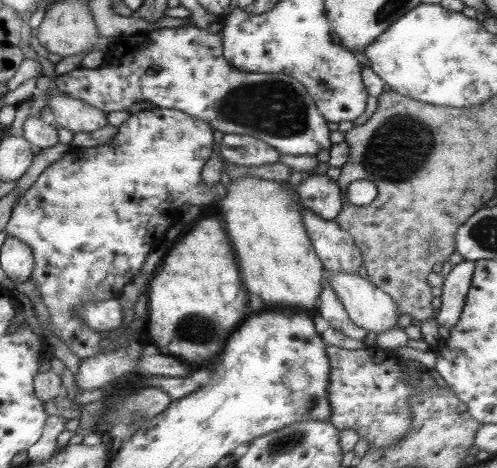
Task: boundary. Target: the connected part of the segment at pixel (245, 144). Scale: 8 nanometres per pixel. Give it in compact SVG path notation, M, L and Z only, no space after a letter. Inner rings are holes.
M225 134L219 144L223 160L239 166L259 166L278 160L279 152L253 136Z

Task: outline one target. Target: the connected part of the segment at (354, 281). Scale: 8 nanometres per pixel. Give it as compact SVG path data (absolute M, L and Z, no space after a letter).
M337 271L327 272L327 275L328 285L355 326L363 328L367 333L373 332L374 334L381 334L388 328L397 327L396 320L399 314L396 313L395 303L385 292L375 288L367 278Z

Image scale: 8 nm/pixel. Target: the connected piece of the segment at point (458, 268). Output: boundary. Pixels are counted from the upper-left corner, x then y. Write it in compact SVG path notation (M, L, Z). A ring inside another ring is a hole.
M463 259L449 269L444 276L441 286L440 306L437 313L437 326L449 329L457 322L461 314L466 292L474 271L474 262Z

